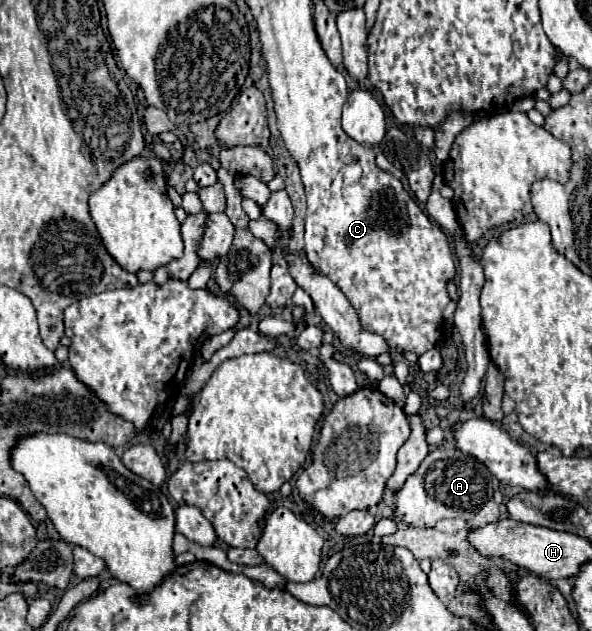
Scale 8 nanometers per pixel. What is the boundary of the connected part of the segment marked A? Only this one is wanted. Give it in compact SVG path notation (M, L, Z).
M435 448L395 494L395 518L419 528L431 528L443 518L471 520L491 498L493 476L485 464L457 448Z

